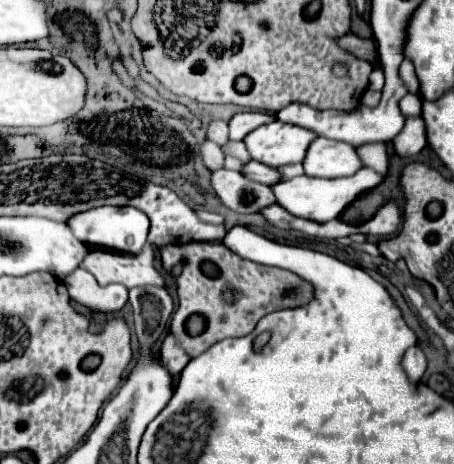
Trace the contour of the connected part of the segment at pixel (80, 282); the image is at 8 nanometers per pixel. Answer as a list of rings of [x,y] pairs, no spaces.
[[[76,269],[64,279],[64,285],[68,283],[70,299],[84,305],[90,311],[98,311],[104,315],[110,315],[114,311],[120,311],[128,301],[128,289],[120,283],[112,285],[98,285],[92,273],[84,269]]]

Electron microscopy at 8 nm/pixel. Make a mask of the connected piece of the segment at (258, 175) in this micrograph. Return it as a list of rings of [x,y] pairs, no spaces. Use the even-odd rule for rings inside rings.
[[[248,161],[242,169],[242,175],[256,181],[256,183],[264,183],[264,185],[272,185],[278,181],[278,171],[264,165],[264,163],[256,163],[256,161]]]

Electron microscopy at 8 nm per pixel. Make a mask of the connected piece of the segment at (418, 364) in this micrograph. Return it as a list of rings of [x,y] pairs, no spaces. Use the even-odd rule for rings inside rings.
[[[410,347],[402,357],[402,369],[406,371],[410,383],[420,383],[424,371],[426,371],[426,357],[420,351],[420,347]]]

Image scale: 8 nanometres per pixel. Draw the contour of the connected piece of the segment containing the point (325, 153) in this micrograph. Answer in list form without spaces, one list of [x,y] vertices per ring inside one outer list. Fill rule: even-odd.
[[[316,137],[302,161],[304,173],[310,177],[348,177],[356,173],[362,163],[352,145],[342,141],[332,141],[326,137]]]

